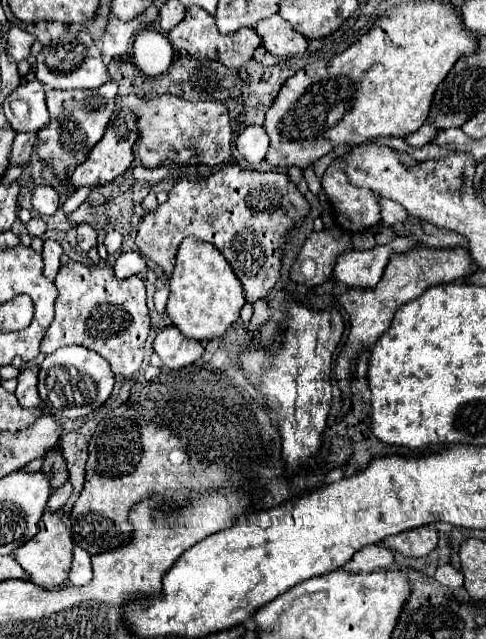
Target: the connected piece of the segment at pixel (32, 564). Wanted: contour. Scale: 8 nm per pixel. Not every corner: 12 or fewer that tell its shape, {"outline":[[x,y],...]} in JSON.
{"outline":[[44,511],[18,563],[44,589],[68,579],[70,525]]}

